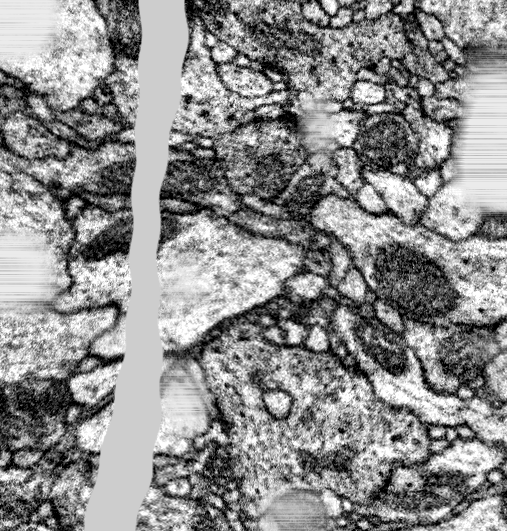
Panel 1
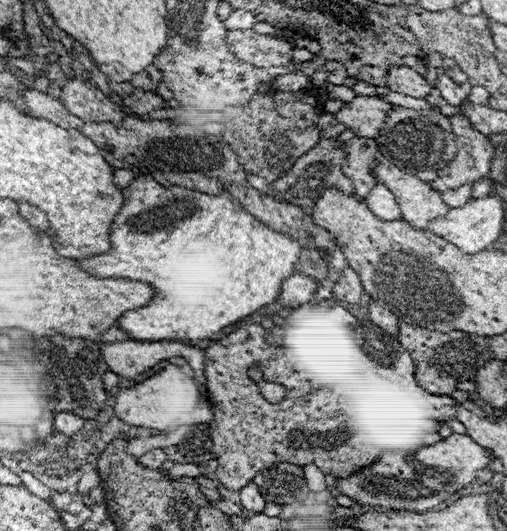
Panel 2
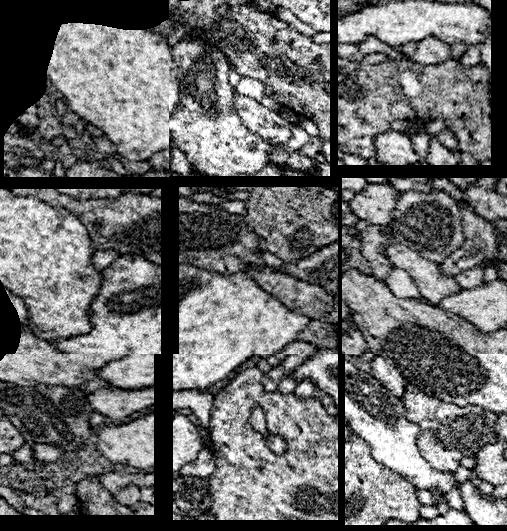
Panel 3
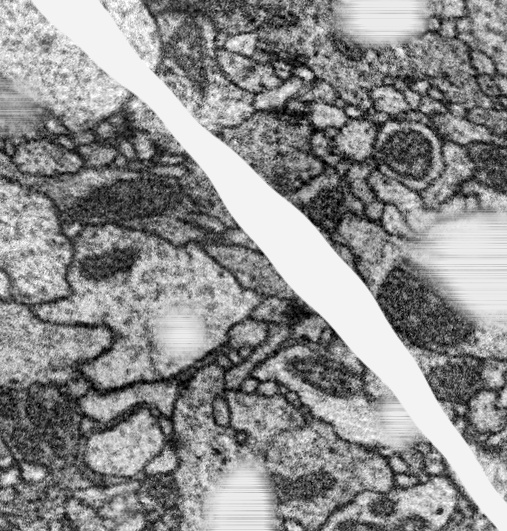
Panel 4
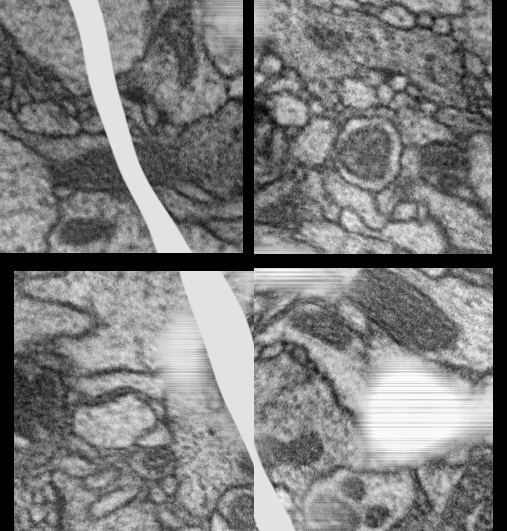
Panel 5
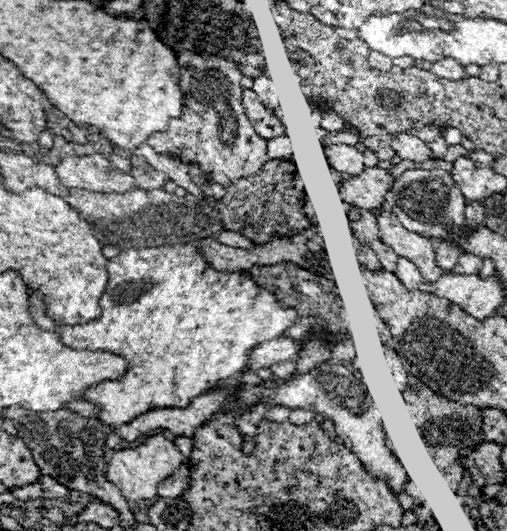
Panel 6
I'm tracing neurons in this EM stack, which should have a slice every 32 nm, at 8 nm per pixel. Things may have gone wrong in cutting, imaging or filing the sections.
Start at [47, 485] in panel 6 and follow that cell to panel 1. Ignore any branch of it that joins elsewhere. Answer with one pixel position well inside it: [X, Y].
[27, 458]

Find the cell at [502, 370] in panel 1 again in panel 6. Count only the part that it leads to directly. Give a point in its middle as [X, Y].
[483, 464]

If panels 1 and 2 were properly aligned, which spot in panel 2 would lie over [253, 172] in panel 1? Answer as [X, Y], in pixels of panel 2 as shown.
[263, 150]

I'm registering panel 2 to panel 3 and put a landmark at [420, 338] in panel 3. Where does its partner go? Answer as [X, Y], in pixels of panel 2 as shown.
[405, 265]

